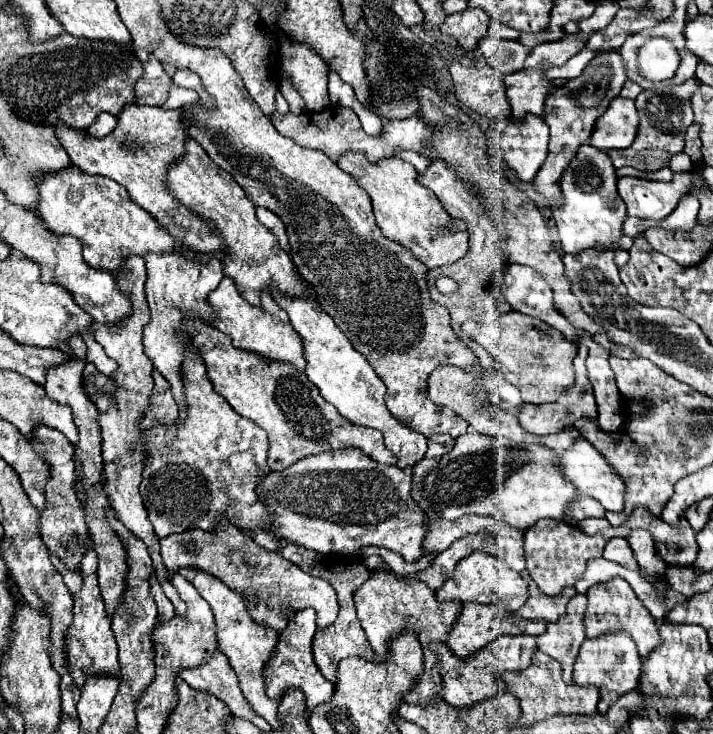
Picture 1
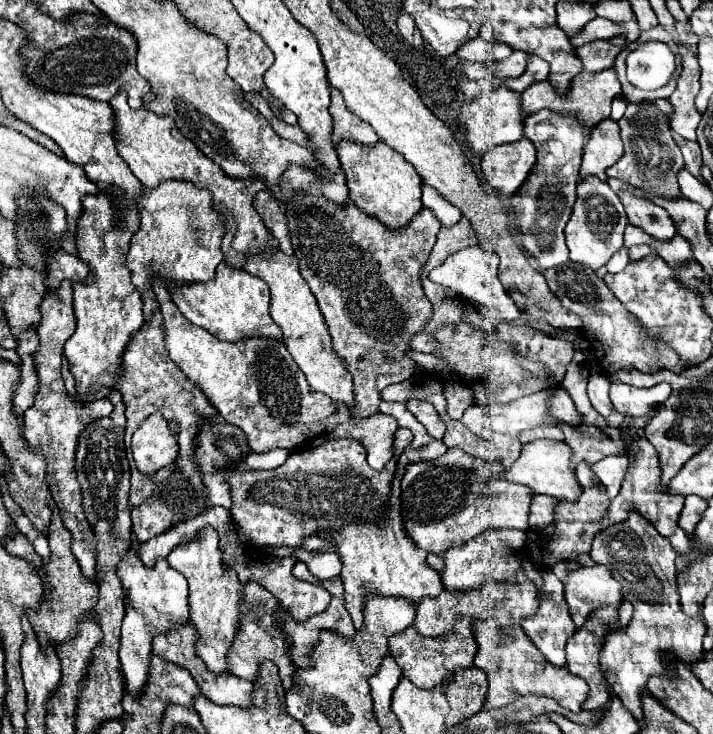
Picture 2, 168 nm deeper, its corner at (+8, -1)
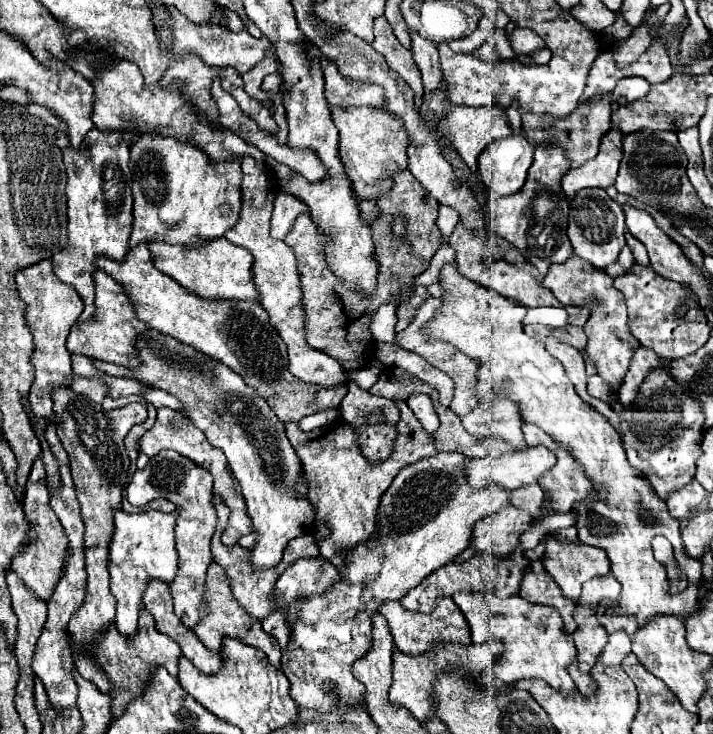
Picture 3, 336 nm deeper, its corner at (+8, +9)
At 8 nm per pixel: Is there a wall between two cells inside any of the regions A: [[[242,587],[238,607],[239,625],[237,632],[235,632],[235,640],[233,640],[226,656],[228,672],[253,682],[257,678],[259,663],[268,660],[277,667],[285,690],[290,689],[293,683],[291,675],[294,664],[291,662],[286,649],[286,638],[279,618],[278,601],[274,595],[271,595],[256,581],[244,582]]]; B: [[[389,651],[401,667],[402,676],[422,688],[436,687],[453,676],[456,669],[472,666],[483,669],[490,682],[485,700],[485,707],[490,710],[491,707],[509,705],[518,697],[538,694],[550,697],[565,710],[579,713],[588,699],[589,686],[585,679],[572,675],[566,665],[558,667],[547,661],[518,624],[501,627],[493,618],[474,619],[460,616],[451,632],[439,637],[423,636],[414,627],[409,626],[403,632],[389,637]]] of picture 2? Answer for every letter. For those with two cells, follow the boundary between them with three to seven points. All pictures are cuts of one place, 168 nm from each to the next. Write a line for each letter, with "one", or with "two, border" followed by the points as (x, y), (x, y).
A: one
B: two, border (472, 618), (472, 635), (476, 642), (476, 651), (473, 658), (474, 665)

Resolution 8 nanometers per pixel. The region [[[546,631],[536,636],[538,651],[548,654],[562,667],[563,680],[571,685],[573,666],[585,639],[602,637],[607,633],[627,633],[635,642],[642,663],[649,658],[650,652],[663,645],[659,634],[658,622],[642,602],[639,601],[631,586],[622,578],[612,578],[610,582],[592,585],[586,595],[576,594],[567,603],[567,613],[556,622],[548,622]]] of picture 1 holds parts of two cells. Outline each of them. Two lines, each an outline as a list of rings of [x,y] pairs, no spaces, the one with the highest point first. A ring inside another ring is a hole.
[[[612,578],[610,582],[592,585],[586,592],[586,598],[588,601],[584,618],[586,639],[602,637],[602,634],[607,633],[627,633],[628,637],[631,637],[635,642],[642,663],[649,658],[650,652],[663,645],[658,622],[653,619],[631,586],[622,578]]]
[[[576,594],[567,603],[567,613],[556,622],[548,622],[546,631],[536,636],[538,651],[548,654],[562,667],[563,680],[571,685],[573,666],[586,639],[584,618],[587,610],[586,595]]]

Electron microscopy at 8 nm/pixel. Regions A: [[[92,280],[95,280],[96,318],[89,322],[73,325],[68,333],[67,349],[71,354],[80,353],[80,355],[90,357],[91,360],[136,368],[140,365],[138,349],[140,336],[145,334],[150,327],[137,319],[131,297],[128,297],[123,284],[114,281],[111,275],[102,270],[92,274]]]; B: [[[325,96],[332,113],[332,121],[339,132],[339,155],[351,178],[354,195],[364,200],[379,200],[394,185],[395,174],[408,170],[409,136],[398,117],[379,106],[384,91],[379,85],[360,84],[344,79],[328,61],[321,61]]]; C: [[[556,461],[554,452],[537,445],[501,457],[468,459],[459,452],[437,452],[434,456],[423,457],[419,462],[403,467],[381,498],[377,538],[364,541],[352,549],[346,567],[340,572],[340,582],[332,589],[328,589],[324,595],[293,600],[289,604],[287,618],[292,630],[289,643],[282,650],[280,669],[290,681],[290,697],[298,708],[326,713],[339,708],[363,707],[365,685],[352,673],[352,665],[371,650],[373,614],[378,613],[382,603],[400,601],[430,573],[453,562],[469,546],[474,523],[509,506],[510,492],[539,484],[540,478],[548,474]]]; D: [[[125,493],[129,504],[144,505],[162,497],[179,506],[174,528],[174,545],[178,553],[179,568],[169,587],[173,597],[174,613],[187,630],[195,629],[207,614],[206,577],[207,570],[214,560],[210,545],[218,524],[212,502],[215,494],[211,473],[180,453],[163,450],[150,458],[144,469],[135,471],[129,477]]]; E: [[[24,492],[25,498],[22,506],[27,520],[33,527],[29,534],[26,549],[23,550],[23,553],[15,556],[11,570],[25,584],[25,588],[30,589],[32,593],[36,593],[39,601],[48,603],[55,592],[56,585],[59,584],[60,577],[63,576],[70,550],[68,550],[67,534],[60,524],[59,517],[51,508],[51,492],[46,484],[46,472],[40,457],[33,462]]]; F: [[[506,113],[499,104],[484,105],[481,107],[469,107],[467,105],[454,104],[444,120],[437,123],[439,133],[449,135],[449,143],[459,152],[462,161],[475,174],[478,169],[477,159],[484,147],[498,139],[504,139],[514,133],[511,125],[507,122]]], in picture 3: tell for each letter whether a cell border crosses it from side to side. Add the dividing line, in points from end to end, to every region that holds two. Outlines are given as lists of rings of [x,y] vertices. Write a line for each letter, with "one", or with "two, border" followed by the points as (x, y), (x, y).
A: one
B: two, border (330, 107), (349, 108), (361, 105), (375, 105), (378, 107)
C: two, border (468, 459), (463, 467), (466, 481), (472, 487), (479, 488), (493, 483), (509, 492)
D: one
E: one
F: one

